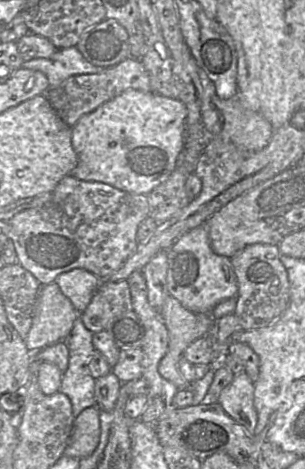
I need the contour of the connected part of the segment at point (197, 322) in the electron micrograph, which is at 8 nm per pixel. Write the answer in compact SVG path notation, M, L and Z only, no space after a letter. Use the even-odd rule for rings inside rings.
M169 295L160 311L169 334L168 351L159 363L159 373L179 390L187 390L189 383L179 371L179 361L187 347L195 340L208 335L210 319L185 308Z

